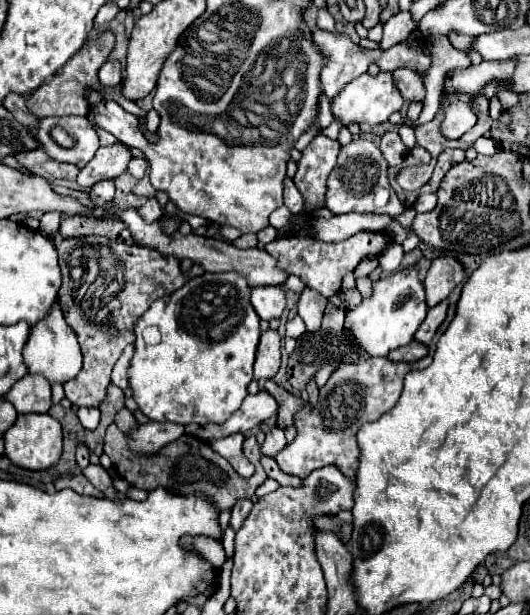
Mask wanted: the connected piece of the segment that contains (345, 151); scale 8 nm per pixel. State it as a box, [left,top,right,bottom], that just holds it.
[324,139,404,219]

